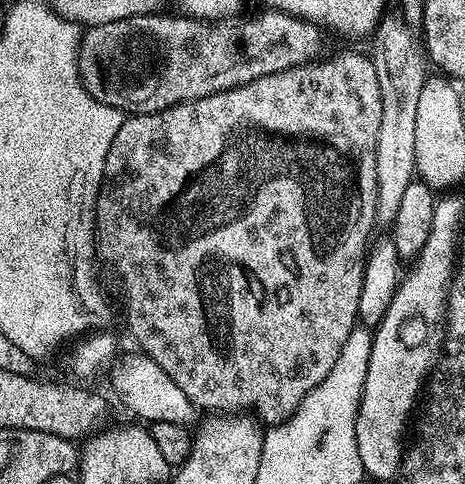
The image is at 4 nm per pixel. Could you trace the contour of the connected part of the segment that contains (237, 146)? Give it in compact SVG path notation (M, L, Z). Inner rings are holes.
M339 55L333 59L294 67L280 74L263 75L257 81L251 81L231 91L213 93L209 97L201 97L195 103L179 103L164 111L152 115L133 115L124 118L121 129L117 129L117 137L113 137L113 145L109 145L109 157L105 157L103 184L99 187L99 196L95 202L95 253L100 264L103 263L115 274L119 282L119 295L123 298L123 315L127 318L127 331L135 338L135 343L144 351L146 358L152 363L161 365L174 383L189 397L189 401L200 412L218 413L223 417L235 417L238 411L255 411L254 418L260 424L278 425L287 422L295 410L305 401L305 397L333 369L337 357L341 353L341 345L349 338L349 333L357 325L358 302L361 296L363 270L366 267L369 244L373 239L375 223L377 224L377 129L381 129L381 85L377 85L377 69L370 58L363 55Z

